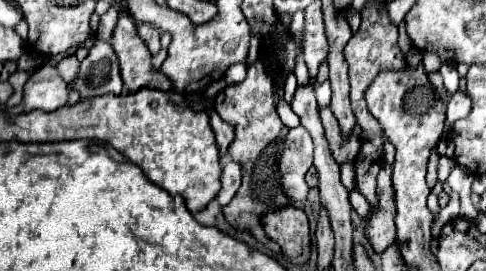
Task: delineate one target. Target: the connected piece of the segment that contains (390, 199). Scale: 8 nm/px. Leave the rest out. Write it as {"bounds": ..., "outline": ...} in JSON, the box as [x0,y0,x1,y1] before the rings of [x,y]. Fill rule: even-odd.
{"bounds":[366,165,396,253],"outline":[[[384,165],[378,173],[378,209],[368,219],[366,235],[372,247],[382,253],[396,241],[396,203],[392,191],[392,165]]]}

